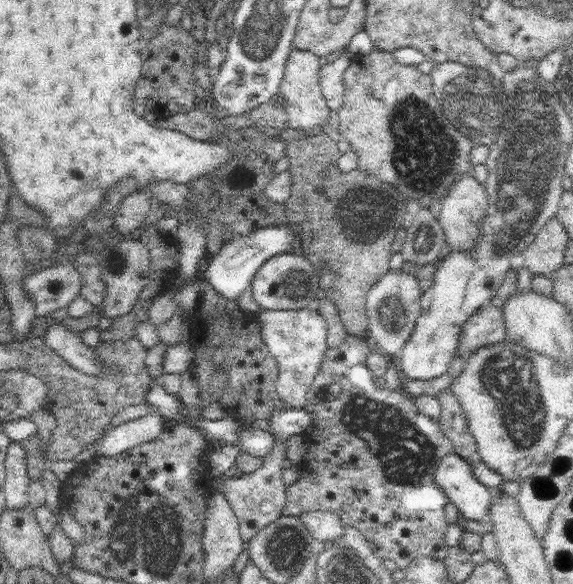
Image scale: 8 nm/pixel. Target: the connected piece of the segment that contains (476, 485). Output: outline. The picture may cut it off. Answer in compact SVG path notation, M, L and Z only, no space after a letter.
M456 452L440 460L438 468L434 470L434 482L444 490L448 502L466 520L488 518L488 508L496 502L496 492L474 480L470 460L464 460Z

